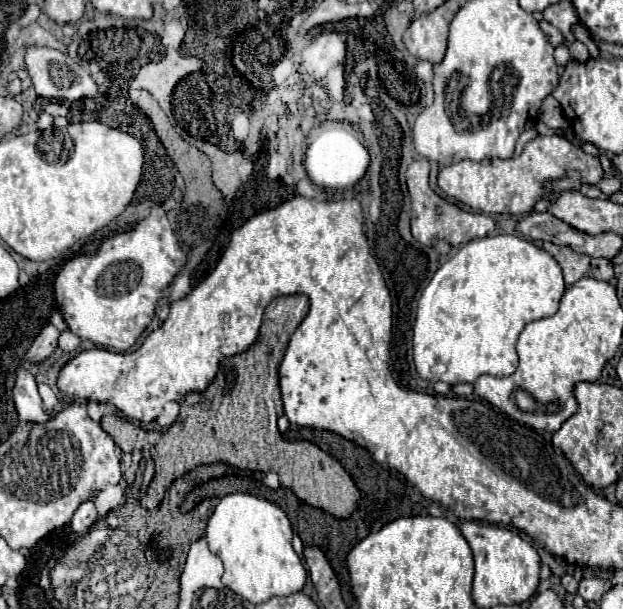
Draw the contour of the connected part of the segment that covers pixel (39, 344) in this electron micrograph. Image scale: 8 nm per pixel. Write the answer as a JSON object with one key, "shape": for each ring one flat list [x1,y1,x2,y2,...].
{"shape":[[48,323,48,325,38,333,38,337,32,341,32,345,30,345,28,353,26,353,28,361,40,363,40,361,44,361,48,355,52,355,52,351,56,349,58,335,60,335,60,331,58,331,52,323]]}

